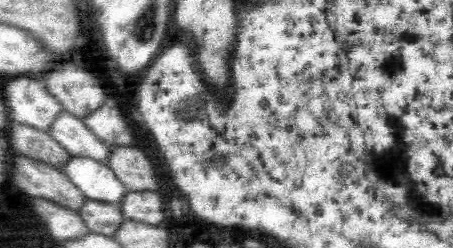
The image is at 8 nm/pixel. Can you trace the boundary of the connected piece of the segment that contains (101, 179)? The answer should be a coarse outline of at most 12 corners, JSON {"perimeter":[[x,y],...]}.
{"perimeter":[[94,159],[59,170],[87,199],[119,204],[127,188]]}

